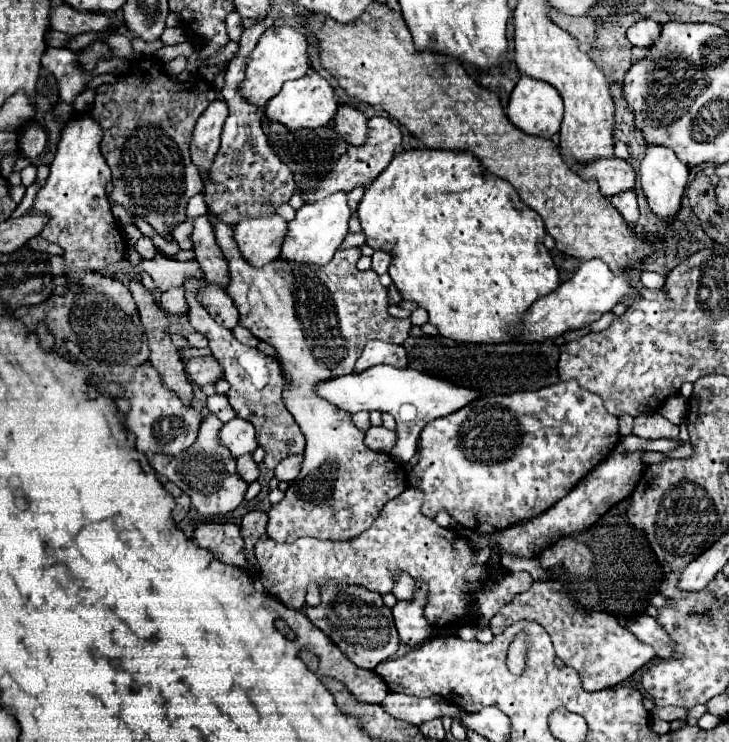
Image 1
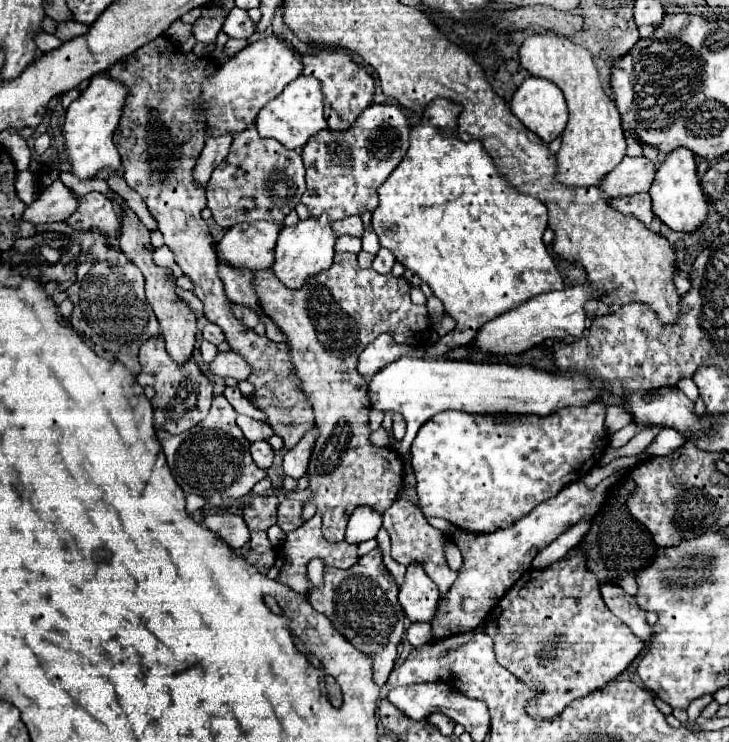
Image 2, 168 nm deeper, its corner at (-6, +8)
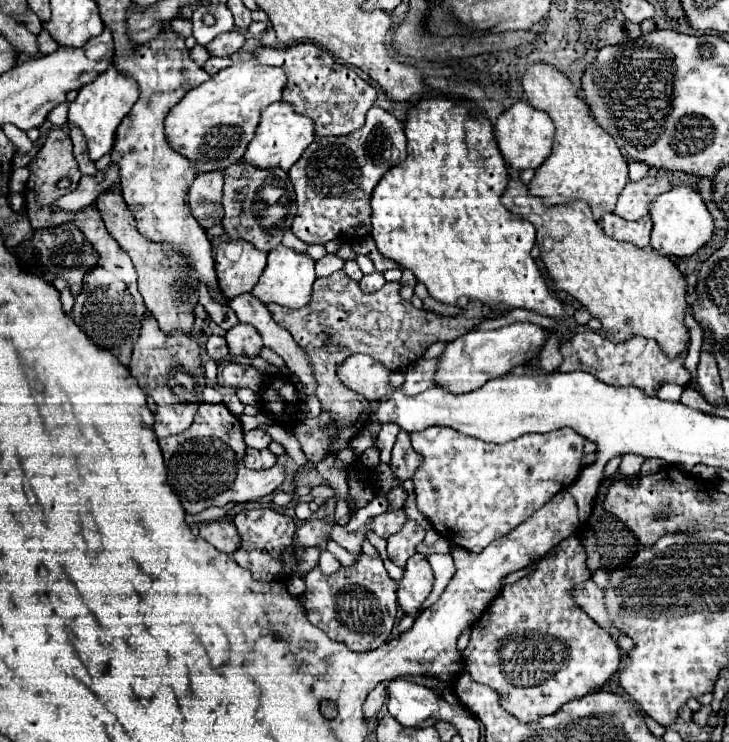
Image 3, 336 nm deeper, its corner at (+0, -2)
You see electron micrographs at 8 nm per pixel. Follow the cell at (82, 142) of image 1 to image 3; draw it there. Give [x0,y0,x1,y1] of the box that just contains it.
[69,66,139,162]

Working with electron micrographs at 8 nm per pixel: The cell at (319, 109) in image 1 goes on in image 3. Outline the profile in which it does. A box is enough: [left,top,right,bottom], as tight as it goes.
[243,102,315,172]

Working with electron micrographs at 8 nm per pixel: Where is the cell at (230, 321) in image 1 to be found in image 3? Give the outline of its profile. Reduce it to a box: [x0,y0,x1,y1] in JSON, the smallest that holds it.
[225,324,263,358]

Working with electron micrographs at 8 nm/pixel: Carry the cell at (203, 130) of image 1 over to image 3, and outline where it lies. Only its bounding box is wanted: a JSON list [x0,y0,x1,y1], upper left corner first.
[189,172,223,230]

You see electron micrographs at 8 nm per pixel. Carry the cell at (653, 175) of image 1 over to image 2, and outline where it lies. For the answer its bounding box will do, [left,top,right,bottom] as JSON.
[649,148,707,232]

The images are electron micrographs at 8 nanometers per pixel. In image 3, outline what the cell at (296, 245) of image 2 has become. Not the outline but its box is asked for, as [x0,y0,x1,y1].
[251,244,315,308]

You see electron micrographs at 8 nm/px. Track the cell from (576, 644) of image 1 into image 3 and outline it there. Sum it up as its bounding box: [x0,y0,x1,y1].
[463,536,621,724]

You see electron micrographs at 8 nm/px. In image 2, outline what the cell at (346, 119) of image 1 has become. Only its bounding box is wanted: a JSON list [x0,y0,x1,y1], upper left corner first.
[301,50,375,132]

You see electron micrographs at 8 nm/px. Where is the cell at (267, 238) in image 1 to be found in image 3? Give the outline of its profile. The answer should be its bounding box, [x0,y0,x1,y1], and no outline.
[215,242,267,300]

